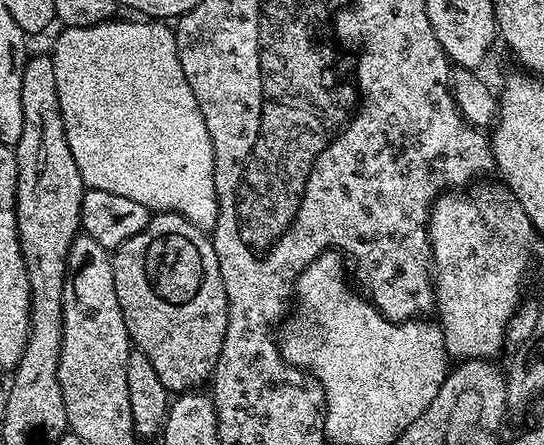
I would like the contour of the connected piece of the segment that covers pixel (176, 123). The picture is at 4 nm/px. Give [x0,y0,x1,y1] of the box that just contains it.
[51,19,217,231]

